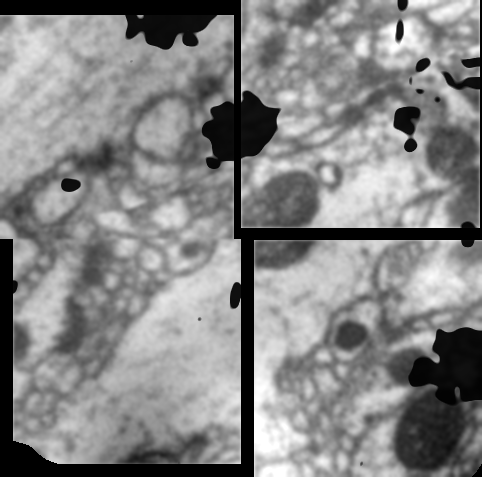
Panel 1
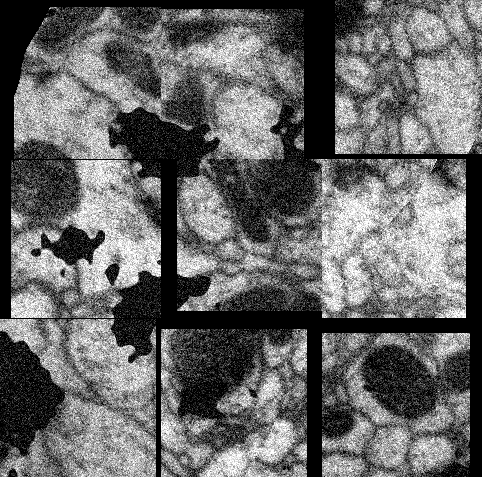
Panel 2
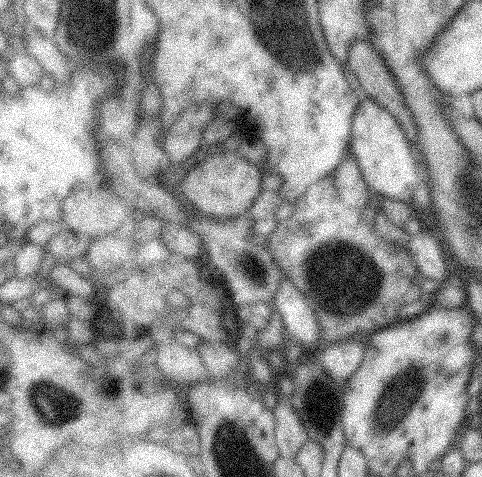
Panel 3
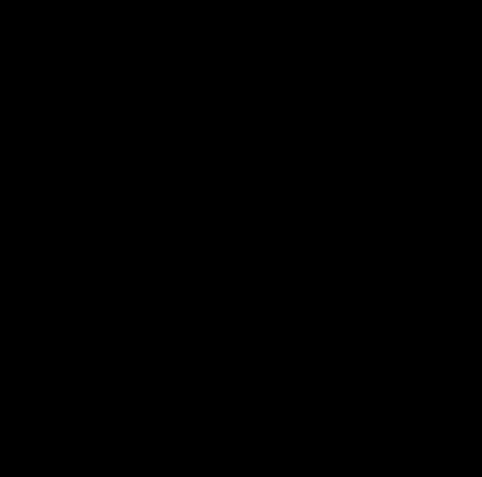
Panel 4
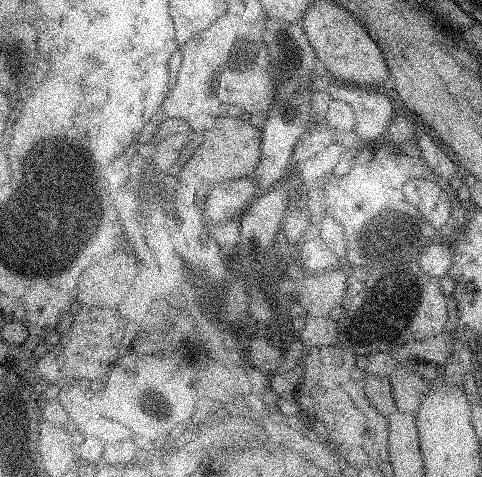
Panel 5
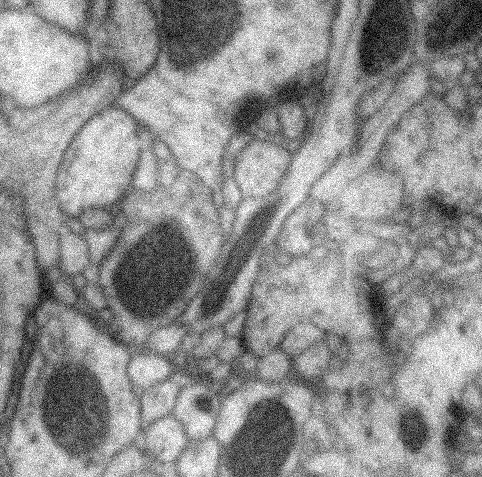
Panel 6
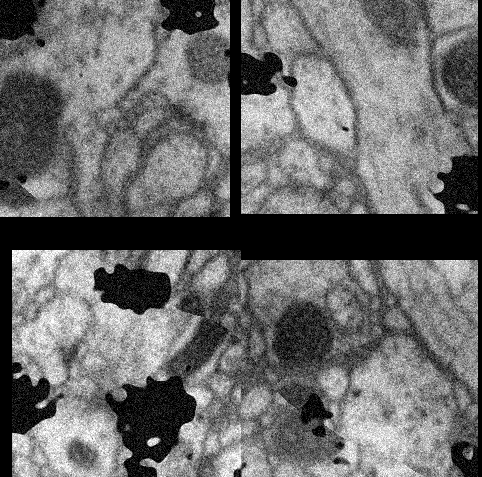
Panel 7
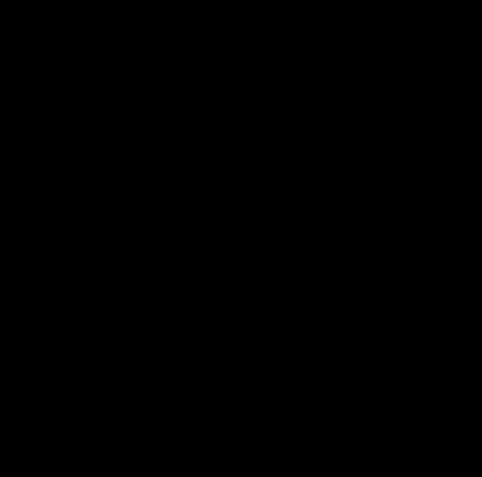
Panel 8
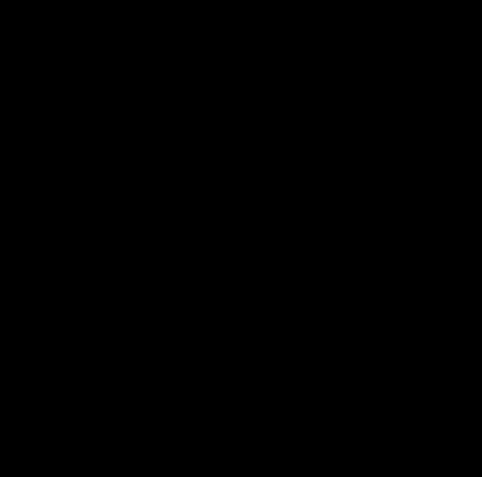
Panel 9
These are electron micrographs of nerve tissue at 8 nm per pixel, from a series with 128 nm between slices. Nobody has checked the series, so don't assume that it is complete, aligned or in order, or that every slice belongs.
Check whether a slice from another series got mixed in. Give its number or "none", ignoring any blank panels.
1

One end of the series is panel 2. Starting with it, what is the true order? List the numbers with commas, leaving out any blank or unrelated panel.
2, 6, 3, 7, 5

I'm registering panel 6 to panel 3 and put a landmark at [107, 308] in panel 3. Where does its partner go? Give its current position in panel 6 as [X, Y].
[369, 297]

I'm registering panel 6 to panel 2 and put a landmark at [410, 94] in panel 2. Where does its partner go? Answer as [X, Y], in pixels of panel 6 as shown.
[438, 298]

